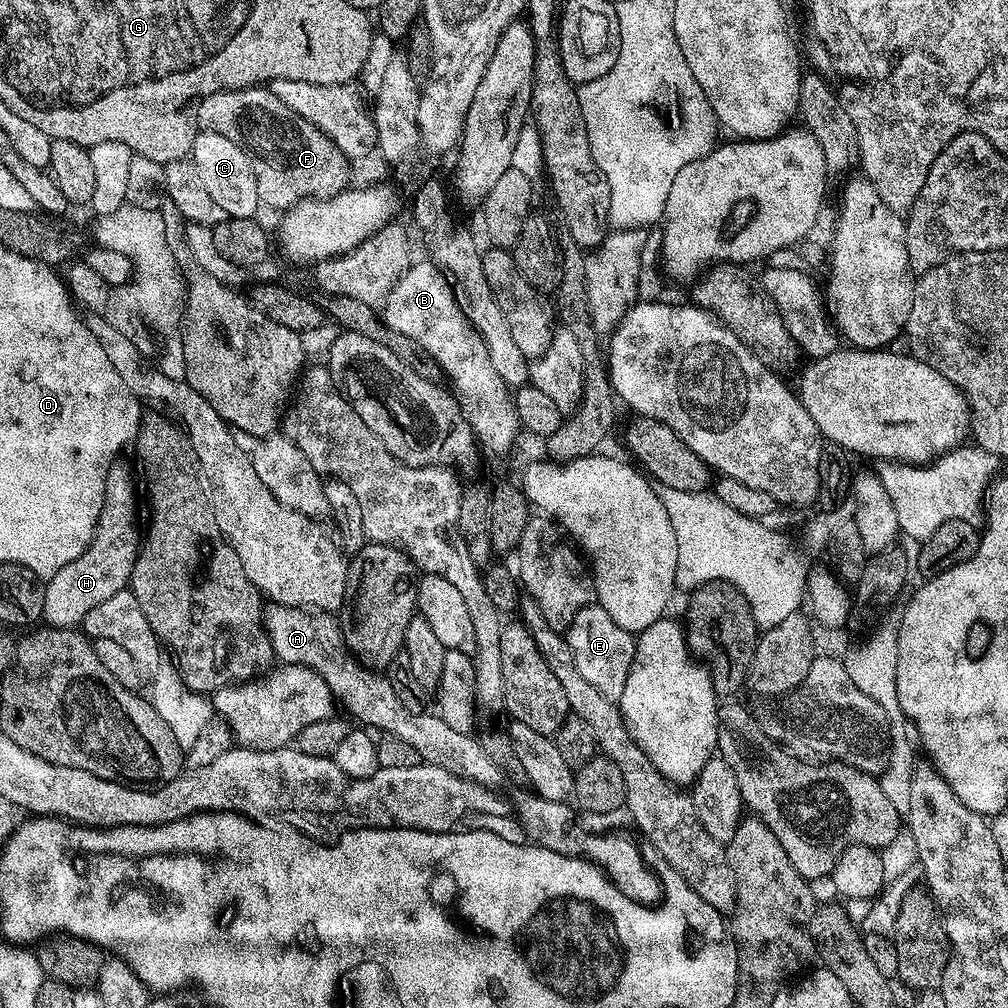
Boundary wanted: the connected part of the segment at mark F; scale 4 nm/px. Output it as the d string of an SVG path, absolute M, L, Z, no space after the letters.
M253 86L236 88L233 92L215 92L200 101L196 111L197 125L203 130L214 131L230 138L249 156L250 165L254 168L254 176L258 182L258 198L261 205L269 204L272 208L287 210L299 200L325 200L328 196L336 196L349 187L348 167L350 161L344 156L336 143L314 124L296 114L282 98L272 93L271 87Z

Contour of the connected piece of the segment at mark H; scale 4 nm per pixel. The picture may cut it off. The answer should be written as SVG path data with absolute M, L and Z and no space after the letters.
M120 458L113 460L106 474L102 514L98 514L92 541L74 562L66 562L66 566L44 584L42 620L45 625L53 628L83 625L86 614L90 614L94 606L129 587L142 543L142 524L136 521L136 484L132 481L131 470L122 461Z

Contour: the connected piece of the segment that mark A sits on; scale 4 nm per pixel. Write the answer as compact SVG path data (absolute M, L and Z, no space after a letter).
M271 602L263 605L262 613L266 638L272 643L272 656L278 658L280 664L301 664L314 669L330 686L333 697L349 712L347 715L353 721L361 720L364 723L361 725L377 733L393 736L414 746L425 764L442 766L442 770L463 780L472 780L484 788L499 789L504 776L483 743L479 739L476 741L475 735L458 734L458 730L446 726L438 714L428 716L427 711L406 710L398 694L394 694L394 686L387 675L373 670L353 655L344 640L341 621L333 613L320 610L313 614L307 608L291 608Z

